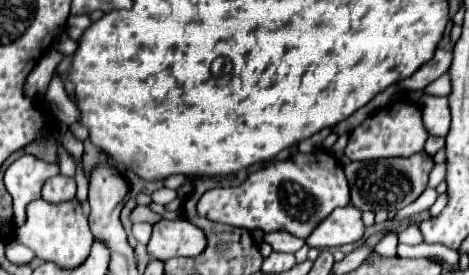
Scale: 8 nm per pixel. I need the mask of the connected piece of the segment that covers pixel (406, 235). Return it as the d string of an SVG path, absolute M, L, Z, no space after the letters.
M409 225L407 229L403 229L399 233L399 243L405 243L405 245L419 245L423 241L421 237L421 231L417 225Z

